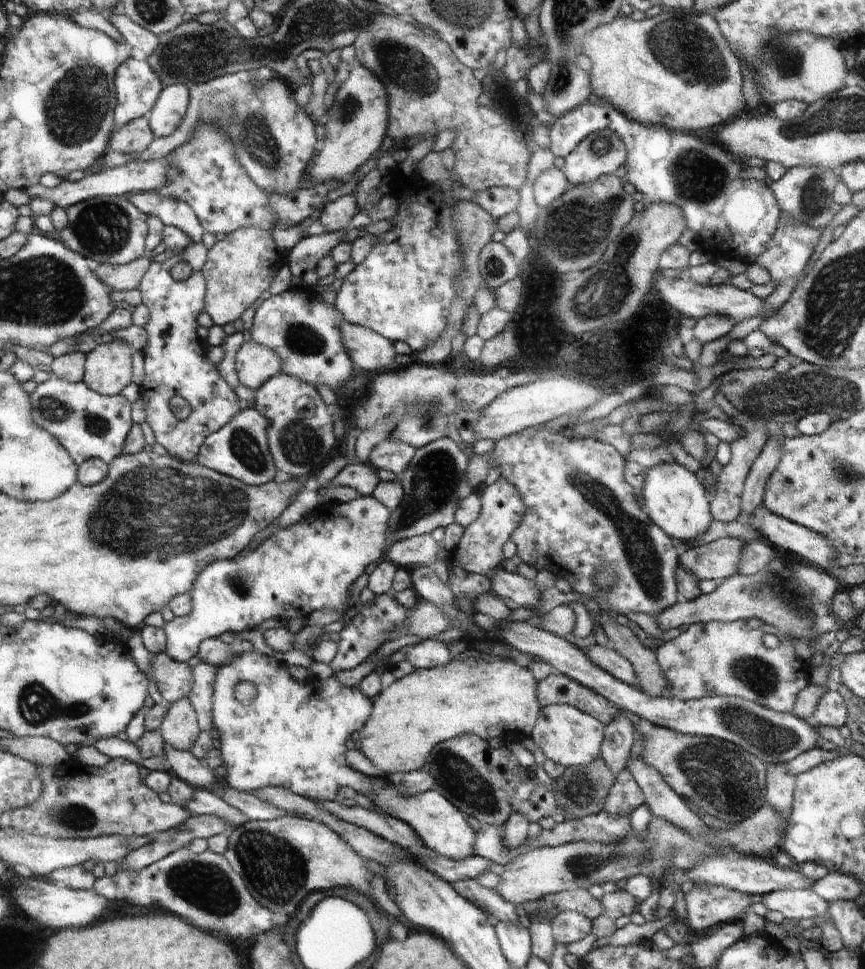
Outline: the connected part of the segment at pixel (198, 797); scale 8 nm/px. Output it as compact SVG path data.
M197 789L192 800L186 804L194 815L220 815L224 817L236 830L242 826L247 819L241 809L228 804L222 797L214 791L207 789Z

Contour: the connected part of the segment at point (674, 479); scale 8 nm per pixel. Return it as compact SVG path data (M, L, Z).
M676 461L661 462L647 468L642 474L643 482L640 495L646 505L650 520L676 540L676 542L702 539L714 524L706 486L685 466Z

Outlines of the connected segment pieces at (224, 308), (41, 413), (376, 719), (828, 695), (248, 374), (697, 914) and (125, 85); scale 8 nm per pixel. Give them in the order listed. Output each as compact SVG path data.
M260 227L241 228L218 241L209 252L209 263L204 270L209 281L205 311L212 315L215 324L226 328L239 321L249 306L260 301L260 294L270 288L282 262L282 253L271 231Z
M54 373L48 382L39 383L39 387L32 398L34 420L43 429L58 437L80 466L88 459L93 458L99 458L111 464L114 459L124 454L125 444L137 428L134 418L132 418L132 402L126 396L103 395L94 390L85 380L72 382Z
M472 656L463 659L452 658L448 664L441 667L415 669L414 672L383 687L373 704L369 722L360 732L360 751L386 775L409 773L424 766L437 744L460 735L476 735L485 741L502 738L508 732L522 732L522 736L532 737L540 712L537 681L530 669L506 658L494 662L486 662Z
M834 687L823 692L812 718L818 725L836 726L838 729L846 724L847 706Z
M254 339L243 343L237 352L237 372L240 384L254 391L273 376L283 372L282 357L271 348L260 346Z
M694 884L685 895L685 905L686 921L695 933L736 921L748 906L748 895L718 885L705 888Z
M130 57L117 70L119 103L114 132L133 120L150 116L164 88L162 79L148 61Z

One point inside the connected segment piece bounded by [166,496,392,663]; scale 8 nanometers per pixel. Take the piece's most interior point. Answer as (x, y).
(307, 566)

